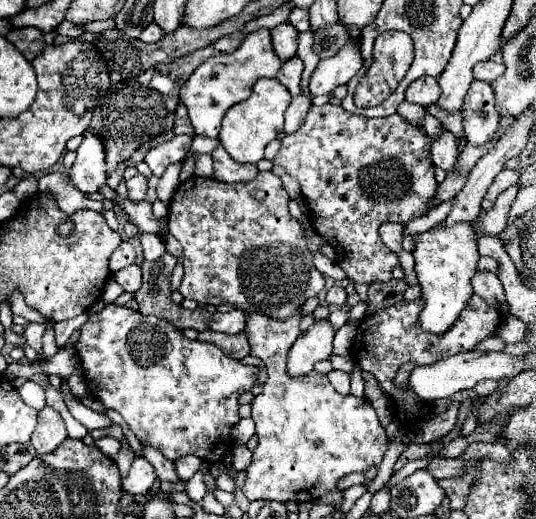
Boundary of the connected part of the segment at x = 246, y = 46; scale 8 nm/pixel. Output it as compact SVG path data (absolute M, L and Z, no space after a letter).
M261 28L243 38L243 44L231 52L231 54L219 54L209 60L205 60L183 84L181 88L181 102L189 110L191 124L195 128L195 134L217 138L221 130L221 120L225 112L243 100L251 96L251 88L255 80L259 78L275 78L281 68L281 62L277 60L277 54L271 44L271 32Z

